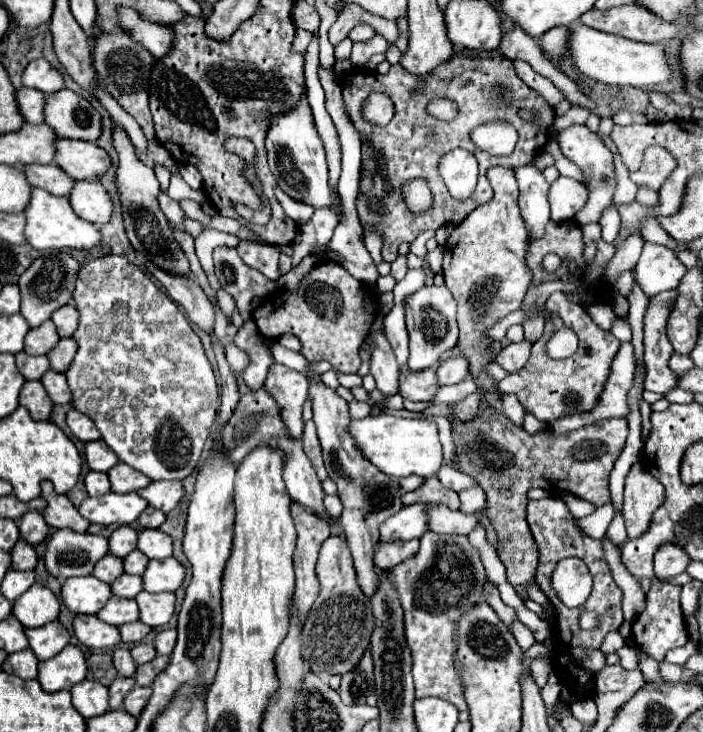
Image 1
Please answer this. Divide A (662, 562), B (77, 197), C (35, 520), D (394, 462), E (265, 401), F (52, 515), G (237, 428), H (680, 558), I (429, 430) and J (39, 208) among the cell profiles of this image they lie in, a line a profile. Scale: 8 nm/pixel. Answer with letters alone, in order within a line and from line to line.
A H
B
C
D I
E G
F
J

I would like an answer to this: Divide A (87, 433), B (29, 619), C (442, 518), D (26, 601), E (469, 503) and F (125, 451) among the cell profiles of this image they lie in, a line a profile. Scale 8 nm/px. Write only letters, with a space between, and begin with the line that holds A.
A
B D
C
E
F

